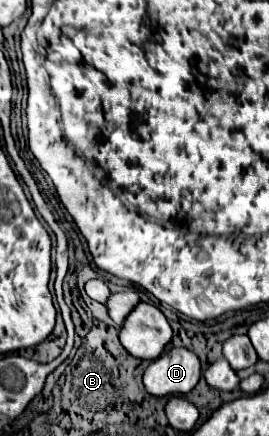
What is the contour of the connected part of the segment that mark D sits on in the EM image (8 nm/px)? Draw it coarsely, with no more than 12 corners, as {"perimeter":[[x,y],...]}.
{"perimeter":[[172,348],[144,370],[154,396],[188,394],[200,358]]}

